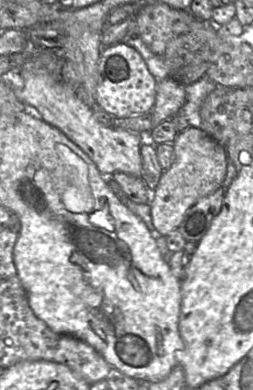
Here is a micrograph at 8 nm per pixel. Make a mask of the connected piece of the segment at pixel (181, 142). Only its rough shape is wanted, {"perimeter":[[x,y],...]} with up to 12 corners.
{"perimeter":[[202,129],[178,133],[173,164],[150,201],[163,236],[221,187],[225,147]]}

